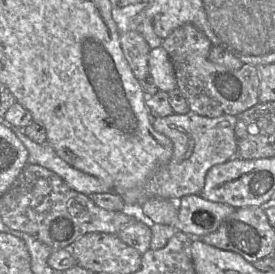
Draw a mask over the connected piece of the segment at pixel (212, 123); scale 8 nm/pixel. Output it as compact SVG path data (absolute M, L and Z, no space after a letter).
M191 111L165 117L151 116L153 128L172 141L173 155L167 164L156 169L142 184L146 199L161 197L177 202L186 195L200 195L210 168L237 156L236 121L233 115L209 118Z

